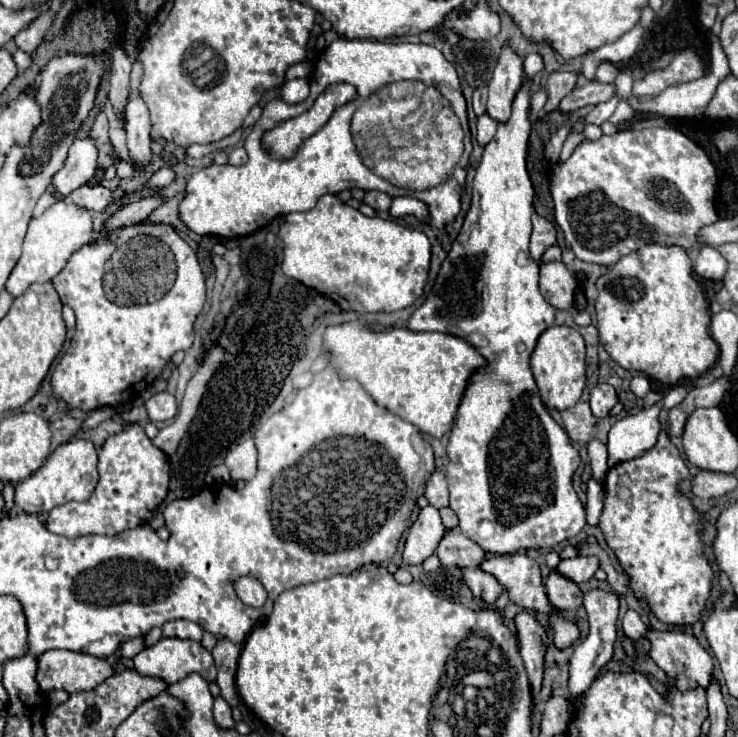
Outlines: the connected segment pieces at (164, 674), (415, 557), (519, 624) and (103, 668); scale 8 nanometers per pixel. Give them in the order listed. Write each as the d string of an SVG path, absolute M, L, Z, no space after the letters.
M161 639L153 647L145 647L139 655L133 659L135 671L145 675L145 677L157 677L163 679L167 685L173 685L181 679L185 679L191 673L199 673L207 683L213 683L217 677L213 657L211 653L197 641L185 641L185 639Z
M433 505L423 507L417 521L409 529L403 549L403 563L421 565L427 557L435 553L443 535L445 535L445 527L441 523L439 511Z
M521 611L519 615L515 615L515 627L517 627L519 651L521 651L521 657L531 681L531 689L535 695L541 689L541 681L543 681L543 655L545 655L547 633L537 623L535 615L529 611Z
M53 649L41 655L37 681L43 693L65 689L67 693L91 691L113 675L113 667L99 657Z

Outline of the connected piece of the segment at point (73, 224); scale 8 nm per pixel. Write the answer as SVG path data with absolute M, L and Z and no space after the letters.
M65 201L55 203L41 217L31 219L23 241L21 257L5 283L7 293L11 297L19 297L27 291L31 283L51 281L61 271L61 267L65 267L65 259L69 259L69 255L77 251L77 247L89 243L91 239L93 239L93 221L89 211L77 207L75 203L65 203Z

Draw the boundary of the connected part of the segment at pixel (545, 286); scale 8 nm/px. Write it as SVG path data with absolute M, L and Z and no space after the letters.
M561 261L539 263L541 295L557 309L571 309L575 279Z

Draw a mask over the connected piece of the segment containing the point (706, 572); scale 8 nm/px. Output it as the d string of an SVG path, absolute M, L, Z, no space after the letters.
M661 433L655 447L643 457L623 461L609 469L605 477L605 507L599 527L615 551L621 567L631 579L631 587L639 599L645 599L651 611L663 623L695 623L701 617L701 609L711 591L711 567L703 557L703 543L697 535L701 529L699 513L691 507L691 501L677 493L677 481L687 479L689 471L683 463L677 447L671 439Z

